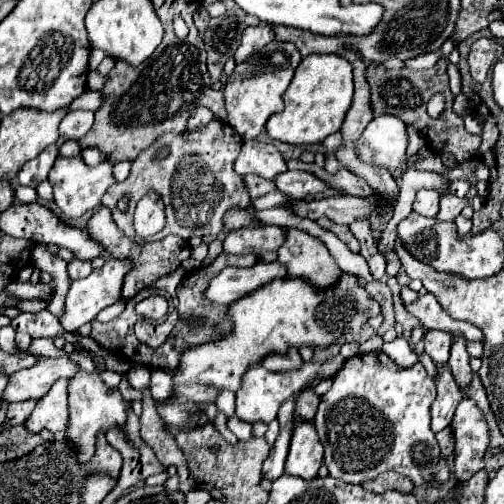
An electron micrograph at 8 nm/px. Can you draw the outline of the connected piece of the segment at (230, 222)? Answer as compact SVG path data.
M249 205L249 207L231 207L227 213L225 213L225 219L223 219L223 229L225 231L233 231L233 229L241 229L241 227L259 227L259 225L265 225L261 223L257 217L255 217L255 209Z

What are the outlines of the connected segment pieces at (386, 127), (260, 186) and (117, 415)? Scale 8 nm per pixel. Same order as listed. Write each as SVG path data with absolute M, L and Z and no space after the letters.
M395 115L375 117L357 139L357 155L367 163L397 171L407 163L407 127Z
M247 175L245 177L245 183L249 185L251 199L257 199L257 197L261 197L261 195L277 189L277 187L273 187L273 179L261 179L257 175Z
M79 369L69 383L69 409L71 409L71 419L69 419L67 433L73 445L77 447L81 463L87 463L95 453L95 435L99 429L107 431L127 421L127 413L125 413L127 403L123 401L121 393L117 389L109 389L101 381L99 373L85 373L83 369Z

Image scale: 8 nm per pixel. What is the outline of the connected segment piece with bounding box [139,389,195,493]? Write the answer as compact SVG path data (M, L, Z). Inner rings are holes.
M141 389L143 395L143 413L139 417L141 421L141 439L155 451L159 463L163 467L175 465L177 473L181 477L181 491L187 493L195 487L193 479L189 479L189 471L187 471L187 461L181 453L181 449L175 443L175 437L171 431L167 431L155 411L155 401L151 397L151 393L147 389Z

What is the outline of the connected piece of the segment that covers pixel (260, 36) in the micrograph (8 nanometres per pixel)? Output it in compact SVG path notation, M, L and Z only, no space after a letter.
M257 25L257 27L247 27L241 39L241 45L235 51L235 61L241 63L253 55L257 55L267 43L273 41L273 29L269 25Z

